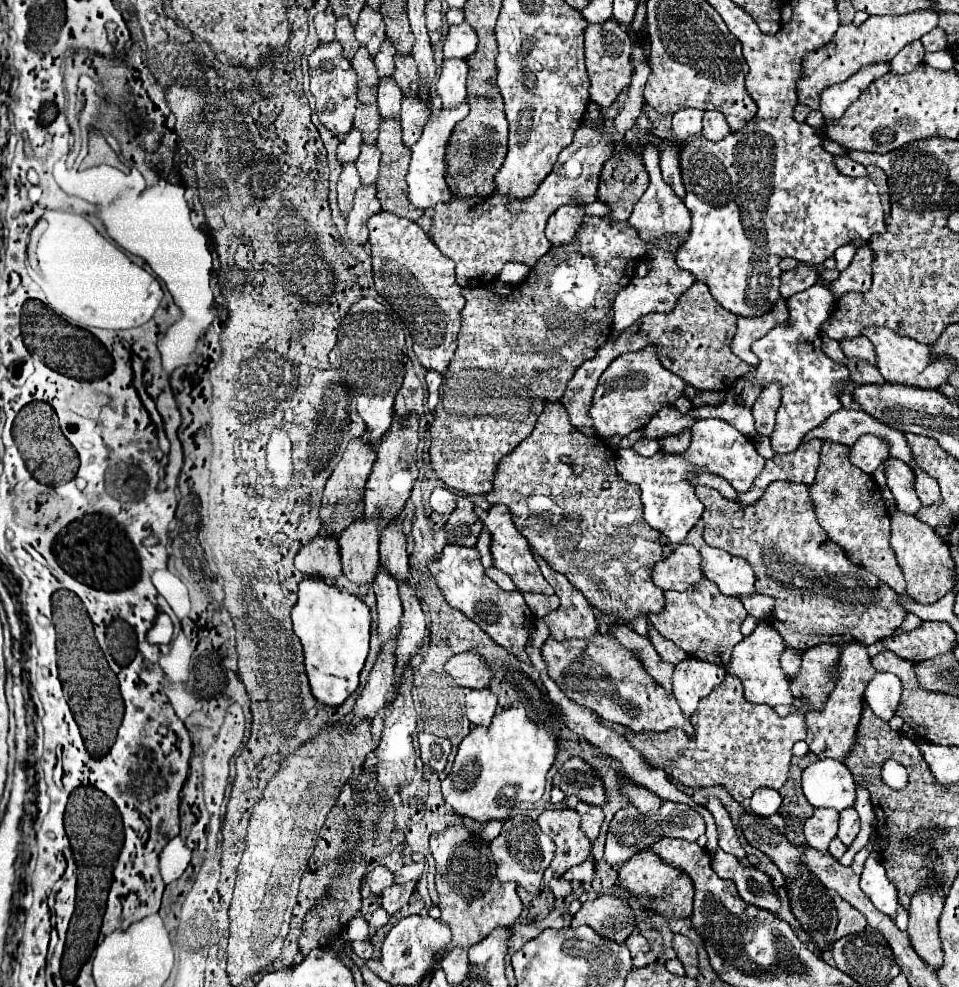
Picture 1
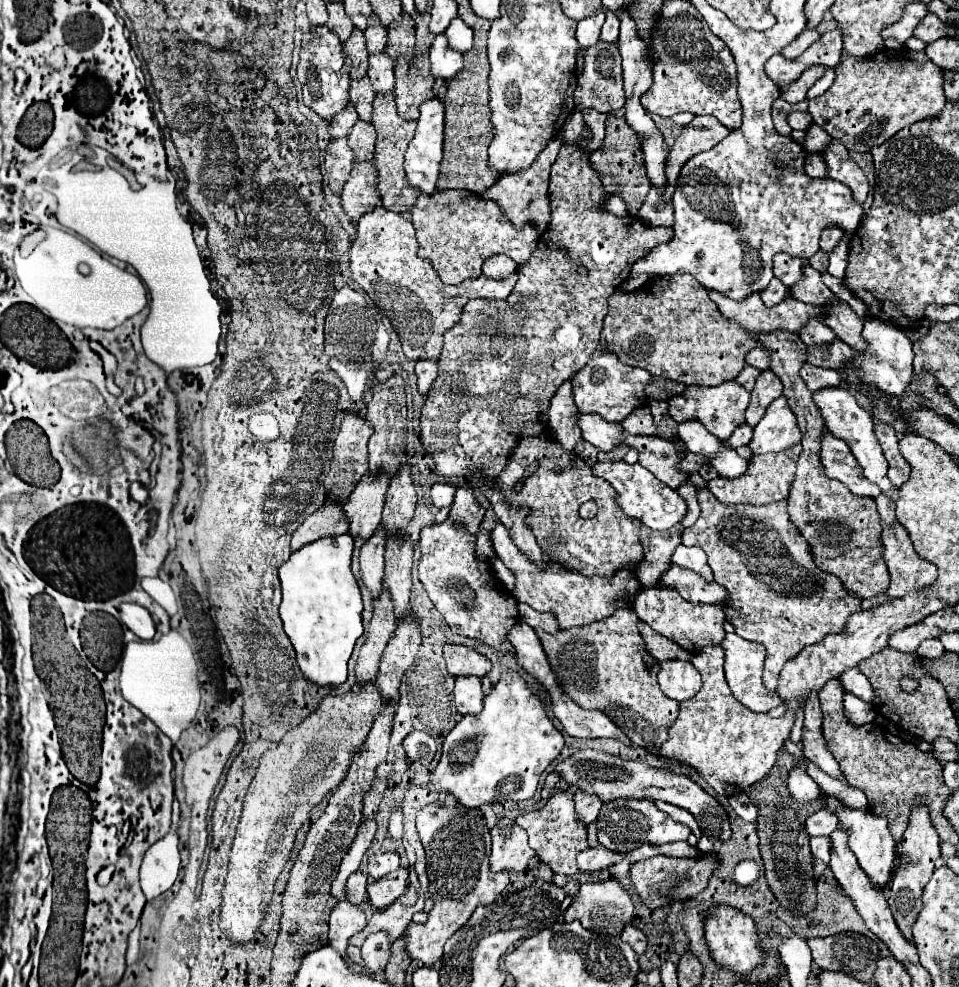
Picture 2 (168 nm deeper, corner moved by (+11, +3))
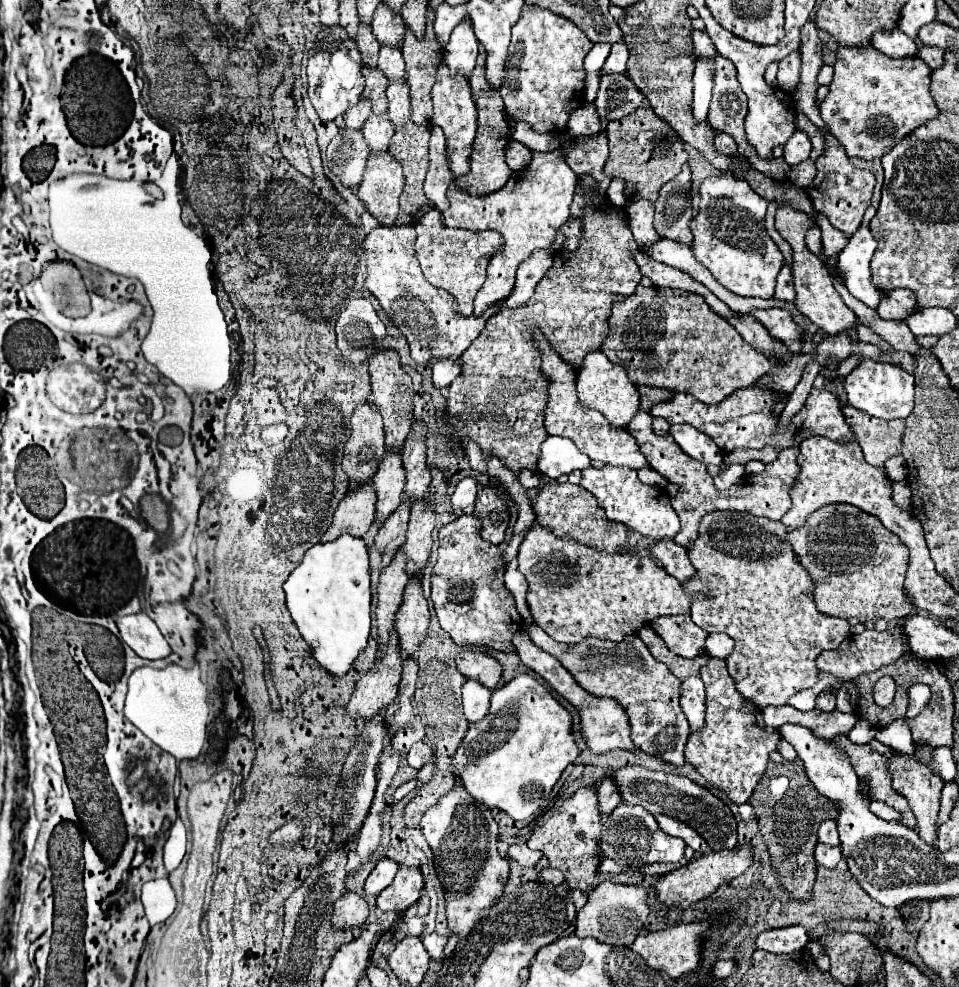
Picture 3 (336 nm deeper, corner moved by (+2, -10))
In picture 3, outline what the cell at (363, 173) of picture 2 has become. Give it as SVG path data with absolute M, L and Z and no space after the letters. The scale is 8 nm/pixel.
M390 152L370 154L364 170L358 198L366 204L368 212L382 224L392 226L398 216L398 198L404 190L402 164Z

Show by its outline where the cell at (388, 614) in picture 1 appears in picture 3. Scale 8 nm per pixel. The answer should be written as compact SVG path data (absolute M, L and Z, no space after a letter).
M402 498L400 506L394 510L394 514L390 514L378 534L376 534L376 546L382 550L382 554L386 554L386 558L394 556L394 552L400 548L400 544L404 544L404 534L408 528L408 518L410 518L410 498Z

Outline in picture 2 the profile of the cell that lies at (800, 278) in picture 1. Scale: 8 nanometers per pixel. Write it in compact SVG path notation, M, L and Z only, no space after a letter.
M773 277L769 287L765 291L761 291L761 299L765 301L767 307L773 307L773 305L781 303L781 299L785 299L787 295L789 295L789 287L785 287L777 277Z

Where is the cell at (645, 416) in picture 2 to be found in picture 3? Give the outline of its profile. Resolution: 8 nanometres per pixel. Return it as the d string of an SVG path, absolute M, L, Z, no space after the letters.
M638 410L634 420L630 420L630 424L626 426L626 430L638 442L638 446L640 446L642 454L646 456L650 468L654 468L668 482L678 486L678 492L670 498L670 504L672 504L674 512L678 512L678 518L680 518L680 530L674 536L674 540L680 546L686 548L688 544L692 544L692 540L696 540L696 536L698 536L698 520L708 512L748 512L748 514L754 514L754 516L780 520L786 514L786 510L790 510L790 506L792 506L790 486L794 484L794 478L798 476L798 464L796 464L798 448L782 450L774 462L766 464L766 470L762 474L744 474L744 478L738 484L734 484L734 488L718 490L718 488L714 488L712 476L706 470L706 464L686 456L682 452L682 448L678 448L678 444L674 442L672 436L668 436L668 434L666 436L656 436L652 432L650 424L652 424L652 416L648 412Z

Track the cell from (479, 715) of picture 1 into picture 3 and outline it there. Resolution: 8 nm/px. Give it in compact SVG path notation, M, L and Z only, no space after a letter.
M466 680L462 686L462 704L468 722L480 722L490 708L490 690L478 680Z

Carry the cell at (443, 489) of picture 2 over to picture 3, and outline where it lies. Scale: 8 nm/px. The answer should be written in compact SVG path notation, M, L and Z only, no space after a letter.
M464 478L452 494L452 508L460 510L460 512L468 512L468 508L476 500L476 492L478 492L478 480Z

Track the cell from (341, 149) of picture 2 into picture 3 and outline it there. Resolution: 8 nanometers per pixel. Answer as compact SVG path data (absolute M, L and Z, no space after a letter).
M340 128L338 136L332 138L326 150L328 166L334 166L336 176L348 188L360 184L368 154L370 150L362 136L362 130L352 130L352 128Z

